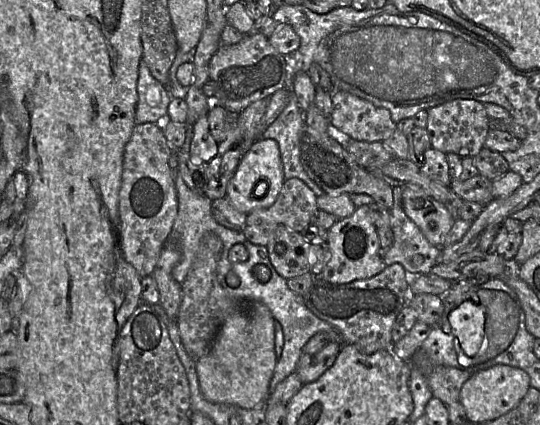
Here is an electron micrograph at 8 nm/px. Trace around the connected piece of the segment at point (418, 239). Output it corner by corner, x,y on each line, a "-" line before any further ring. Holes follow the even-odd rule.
393,187
393,207
390,210
390,228
393,232
393,245
387,250
383,250
383,260
387,266
392,264
401,264
408,276
419,276
422,274
429,274
431,269
437,265
437,257
440,254
440,249
437,246
432,245
424,237
418,226
406,215
402,206
402,187
-
416,255
423,256
423,263
420,266
413,265
413,257

